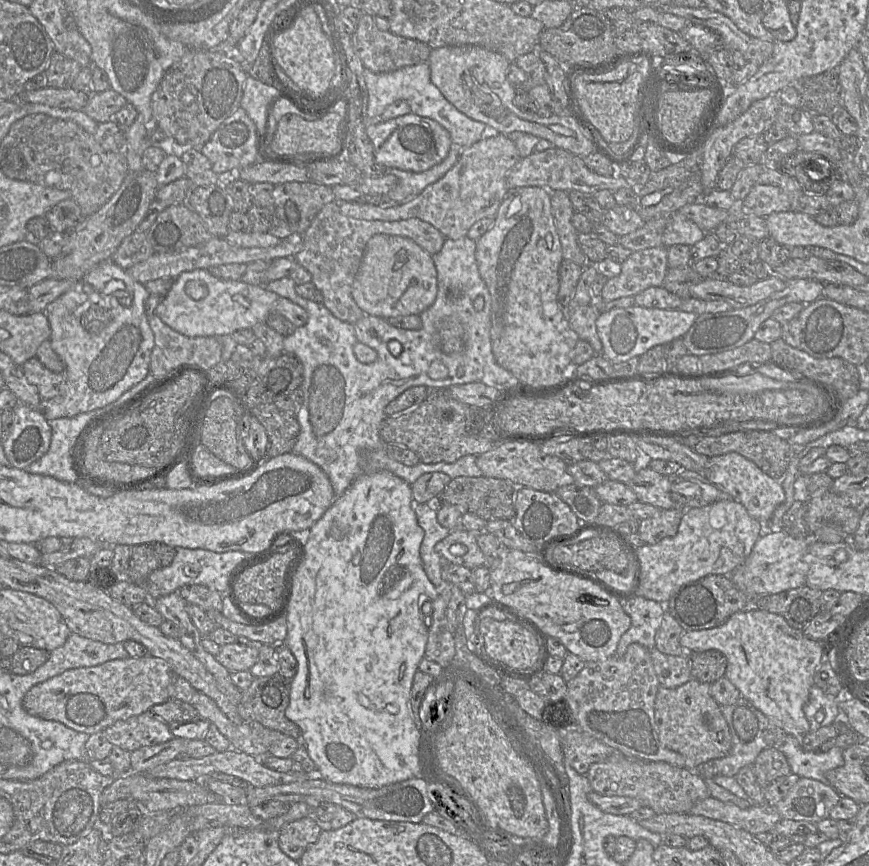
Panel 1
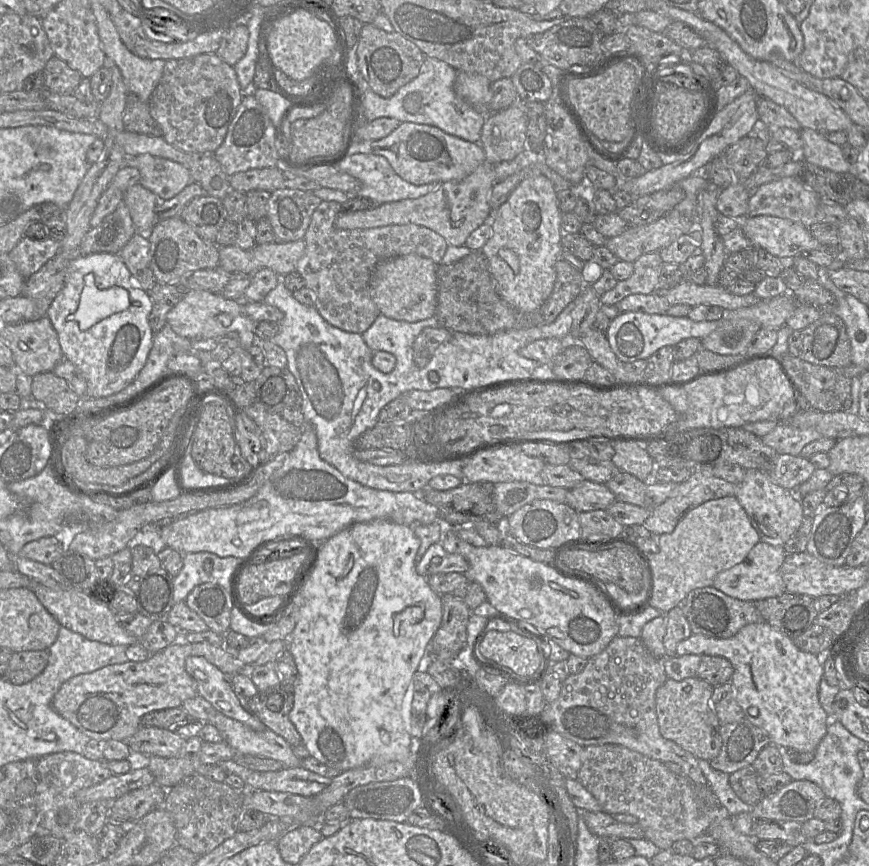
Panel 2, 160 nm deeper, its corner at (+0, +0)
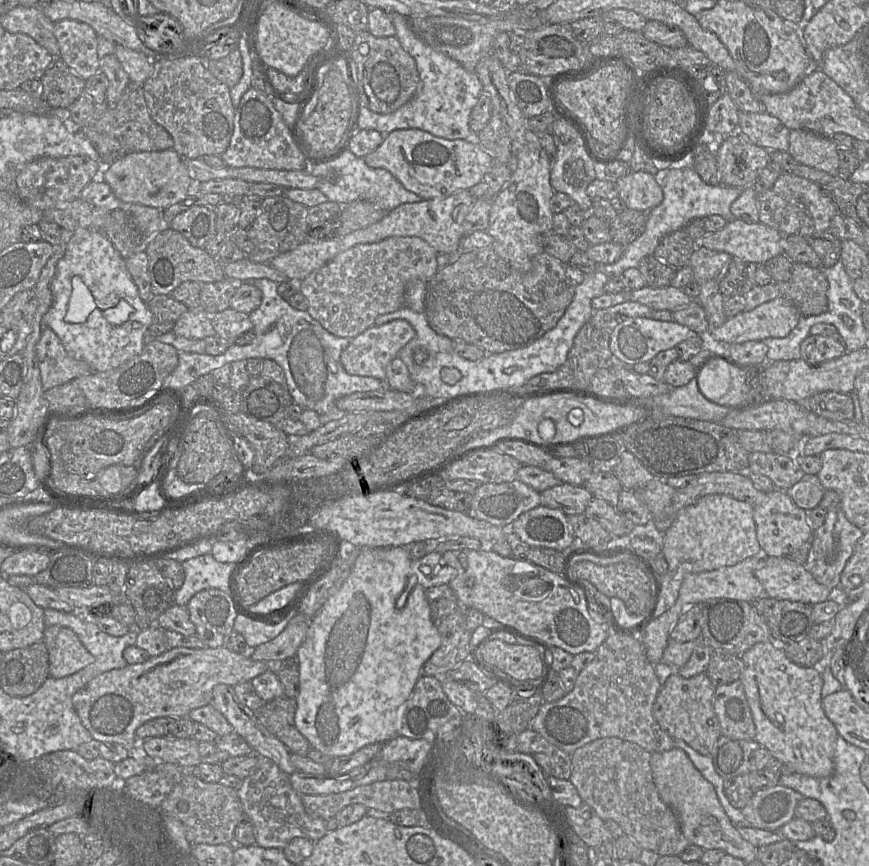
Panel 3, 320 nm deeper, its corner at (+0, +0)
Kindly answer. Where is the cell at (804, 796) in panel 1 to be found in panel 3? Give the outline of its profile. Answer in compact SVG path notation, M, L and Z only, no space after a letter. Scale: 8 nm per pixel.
M779 784L756 792L741 812L754 826L778 831L795 817L795 808L802 798L795 790Z

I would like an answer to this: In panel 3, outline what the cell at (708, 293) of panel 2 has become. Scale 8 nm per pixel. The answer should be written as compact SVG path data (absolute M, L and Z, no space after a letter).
M648 285L638 290L632 290L630 300L641 303L653 310L668 310L670 312L686 306L697 299L689 297L683 289L673 286L650 287Z

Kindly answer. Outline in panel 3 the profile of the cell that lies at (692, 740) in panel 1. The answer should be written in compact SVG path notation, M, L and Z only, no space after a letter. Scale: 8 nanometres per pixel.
M677 672L661 686L653 706L658 724L674 739L683 740L704 756L711 756L721 734L719 719L713 708L716 687L705 673L684 678Z

